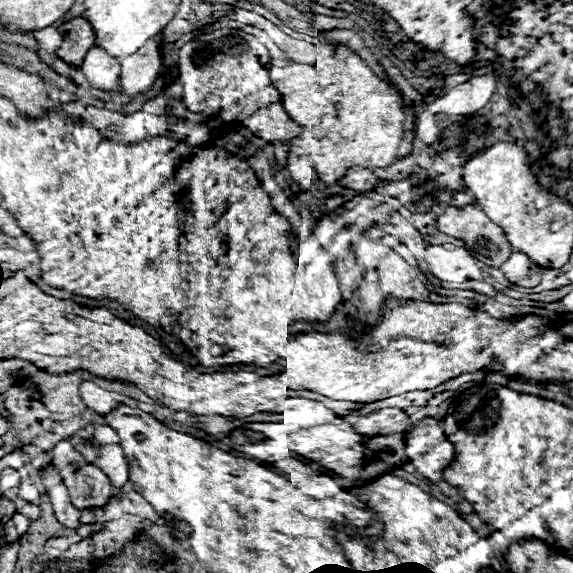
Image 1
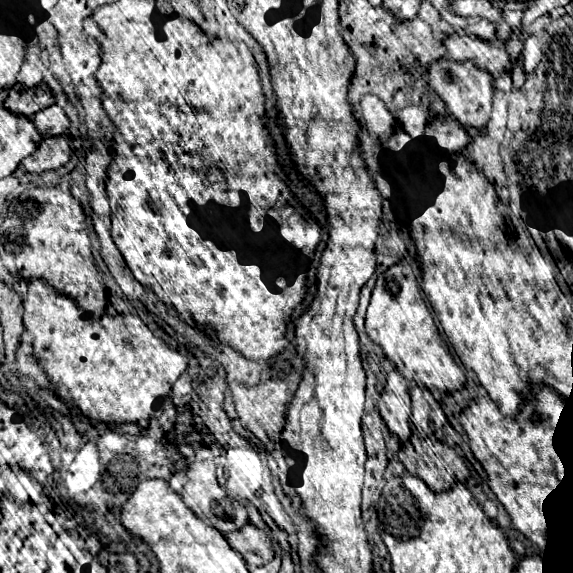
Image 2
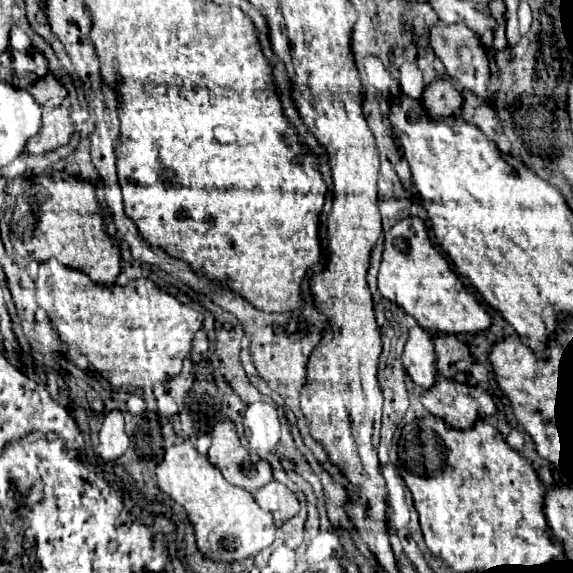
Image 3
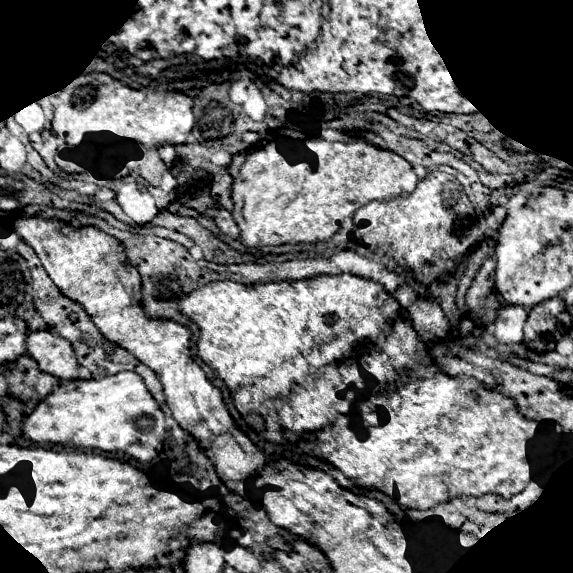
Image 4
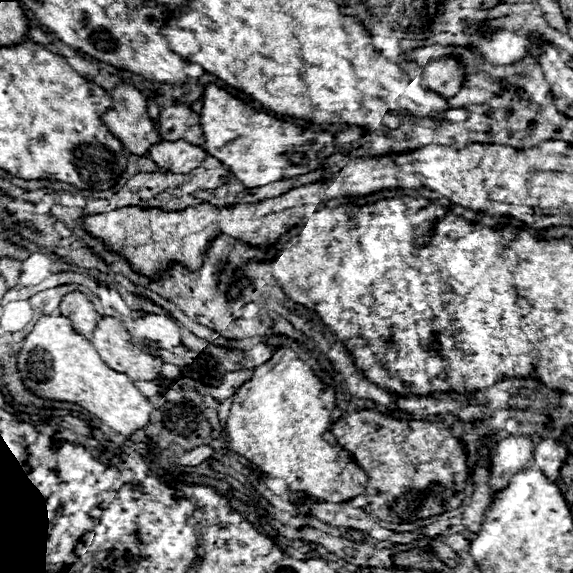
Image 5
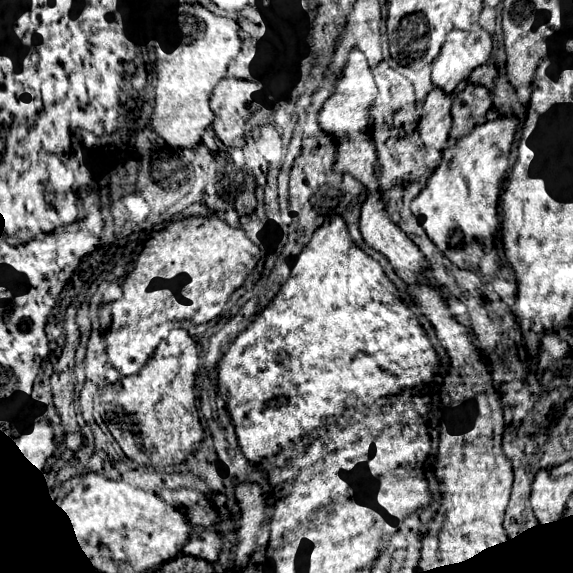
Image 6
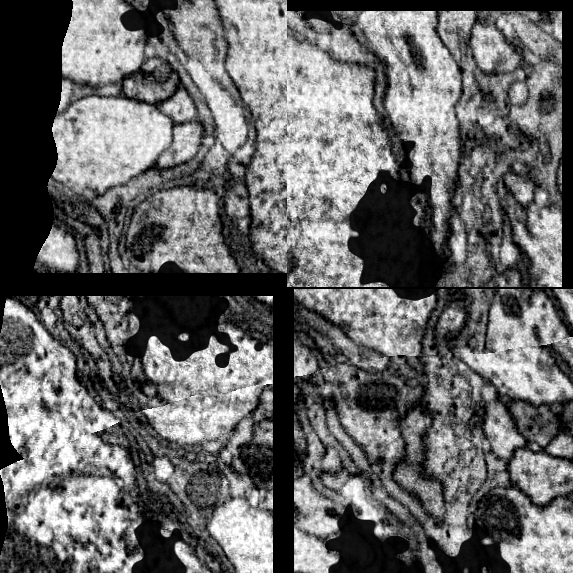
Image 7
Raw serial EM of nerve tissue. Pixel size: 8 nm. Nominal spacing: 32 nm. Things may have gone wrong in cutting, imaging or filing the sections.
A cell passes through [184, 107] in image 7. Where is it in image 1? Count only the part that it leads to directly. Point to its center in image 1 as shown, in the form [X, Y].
[100, 67]

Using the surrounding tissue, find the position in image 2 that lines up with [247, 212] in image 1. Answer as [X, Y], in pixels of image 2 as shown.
[170, 282]

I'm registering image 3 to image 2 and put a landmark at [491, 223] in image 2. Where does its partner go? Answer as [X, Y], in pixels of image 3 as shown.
[493, 167]

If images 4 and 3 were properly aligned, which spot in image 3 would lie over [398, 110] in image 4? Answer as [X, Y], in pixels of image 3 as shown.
[2, 327]

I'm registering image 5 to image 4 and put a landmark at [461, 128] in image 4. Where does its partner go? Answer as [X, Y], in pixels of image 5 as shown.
[365, 570]

